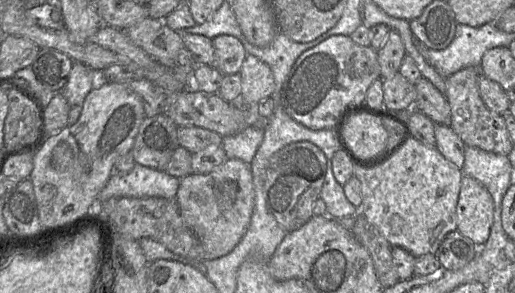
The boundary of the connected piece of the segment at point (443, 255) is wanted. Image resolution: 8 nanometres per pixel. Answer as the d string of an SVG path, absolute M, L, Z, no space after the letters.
M457 230L445 236L435 253L442 270L449 271L461 269L477 254L479 254L479 247Z

